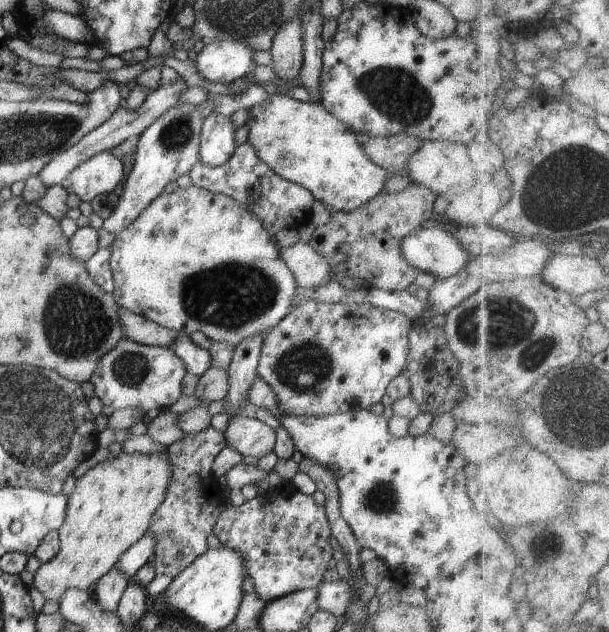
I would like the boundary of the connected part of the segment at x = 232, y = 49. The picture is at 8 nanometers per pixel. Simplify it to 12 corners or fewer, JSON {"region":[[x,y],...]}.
{"region":[[213,41],[197,53],[197,72],[229,85],[249,74],[254,51]]}

